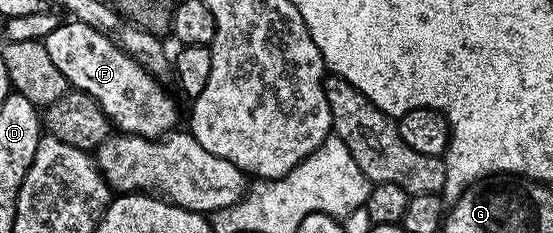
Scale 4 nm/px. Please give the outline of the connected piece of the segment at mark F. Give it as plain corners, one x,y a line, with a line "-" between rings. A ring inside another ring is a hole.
61,22
44,41
46,54
62,70
73,89
94,98
108,116
113,129
151,140
168,135
177,127
176,100
137,60
121,50
106,34
79,22

